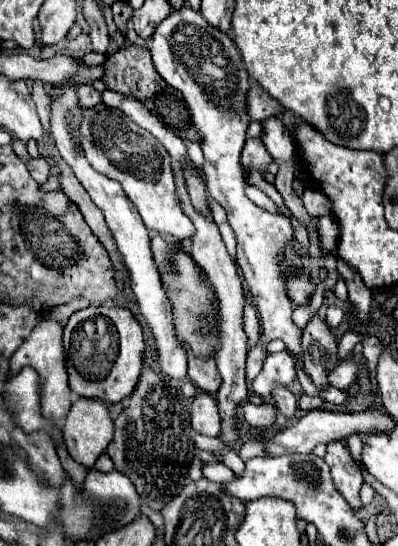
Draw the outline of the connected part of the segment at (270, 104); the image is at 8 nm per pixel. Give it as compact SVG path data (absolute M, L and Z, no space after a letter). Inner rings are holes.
M258 85L250 87L250 97L246 97L246 109L248 109L252 121L264 121L270 115L280 115L282 113L282 105L276 99L272 99Z

